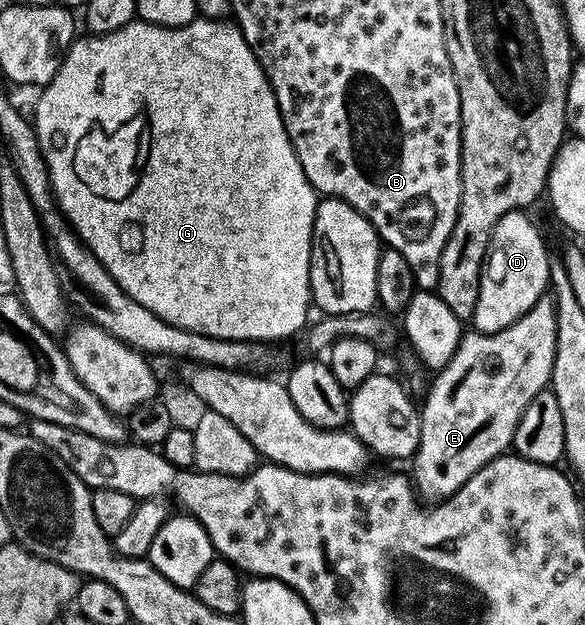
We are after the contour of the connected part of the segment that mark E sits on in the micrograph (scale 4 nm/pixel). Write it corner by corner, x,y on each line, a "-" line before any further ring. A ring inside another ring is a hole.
544,293
529,313
497,333
464,332
449,365
436,372
427,400
421,403
421,437
413,456
413,486
424,504
441,503
457,493
457,489
477,473
477,469
504,454
514,444
521,413
525,413
529,401
550,384
555,351
556,307
554,297
549,293

